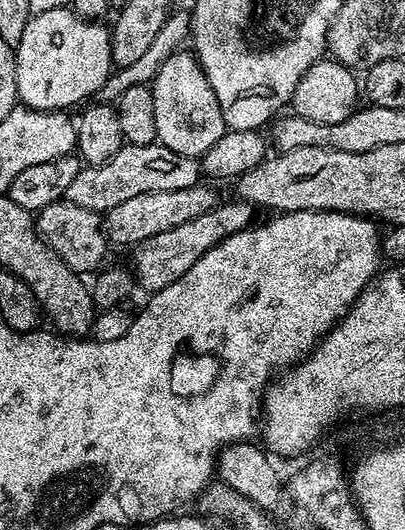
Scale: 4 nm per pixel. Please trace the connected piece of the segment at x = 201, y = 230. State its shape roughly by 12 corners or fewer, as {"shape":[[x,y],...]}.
{"shape":[[241,199],[133,250],[137,284],[176,283],[216,243],[249,229],[255,206]]}

